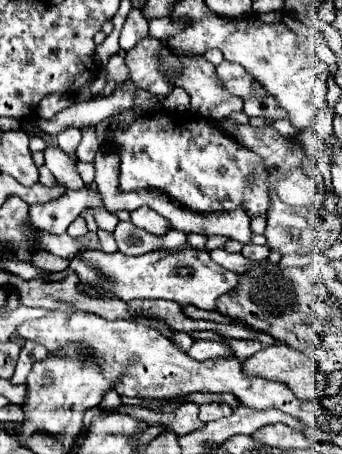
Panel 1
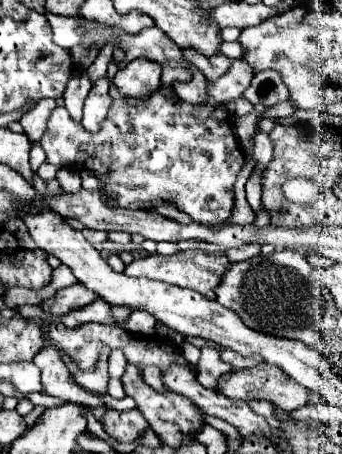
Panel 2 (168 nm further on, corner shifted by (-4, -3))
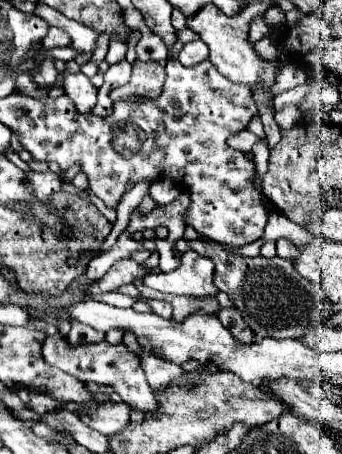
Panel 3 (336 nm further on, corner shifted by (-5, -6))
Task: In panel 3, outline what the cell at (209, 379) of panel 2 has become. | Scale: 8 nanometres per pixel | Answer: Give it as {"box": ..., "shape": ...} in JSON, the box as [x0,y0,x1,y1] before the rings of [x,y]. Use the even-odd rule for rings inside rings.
{"box":[217,308,253,342],"shape":[[[223,308],[217,318],[221,320],[221,324],[239,340],[239,342],[253,342],[253,330],[243,322],[241,312],[237,308]]]}

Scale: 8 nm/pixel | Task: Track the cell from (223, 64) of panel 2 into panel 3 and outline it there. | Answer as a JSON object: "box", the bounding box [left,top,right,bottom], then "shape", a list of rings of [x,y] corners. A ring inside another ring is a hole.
{"box":[177,40,209,66],"shape":[[[195,40],[195,42],[189,42],[189,44],[183,46],[183,50],[181,50],[181,54],[177,56],[177,60],[179,60],[181,64],[185,64],[185,66],[193,66],[193,64],[205,60],[207,54],[209,54],[207,44],[201,42],[201,40]]]}

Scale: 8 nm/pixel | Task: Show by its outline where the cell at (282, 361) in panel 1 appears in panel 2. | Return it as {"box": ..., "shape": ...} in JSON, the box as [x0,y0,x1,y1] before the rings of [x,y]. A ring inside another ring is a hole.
{"box":[220,363,310,411],"shape":[[[260,363],[260,367],[252,369],[232,369],[228,375],[224,375],[224,379],[220,379],[220,391],[226,397],[242,401],[266,399],[276,407],[280,407],[282,411],[292,411],[310,403],[310,391],[306,387],[300,387],[290,375],[286,375],[278,365],[272,363]]]}

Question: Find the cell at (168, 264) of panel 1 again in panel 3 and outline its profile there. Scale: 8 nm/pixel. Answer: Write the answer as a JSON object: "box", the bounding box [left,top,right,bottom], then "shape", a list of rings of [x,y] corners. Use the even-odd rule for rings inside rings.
{"box":[143,250,219,296],"shape":[[[193,250],[181,256],[181,266],[173,272],[153,272],[143,278],[143,284],[163,294],[215,296],[219,290],[213,284],[213,262]]]}

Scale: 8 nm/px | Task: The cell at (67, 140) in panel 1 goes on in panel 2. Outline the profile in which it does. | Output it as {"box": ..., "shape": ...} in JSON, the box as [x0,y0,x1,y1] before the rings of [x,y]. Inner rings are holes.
{"box":[64,71,92,121],"shape":[[[80,71],[70,79],[66,93],[64,93],[64,101],[66,101],[64,107],[68,109],[68,113],[74,121],[82,119],[82,105],[84,105],[84,99],[88,97],[90,89],[92,89],[92,83],[90,83],[86,71]]]}

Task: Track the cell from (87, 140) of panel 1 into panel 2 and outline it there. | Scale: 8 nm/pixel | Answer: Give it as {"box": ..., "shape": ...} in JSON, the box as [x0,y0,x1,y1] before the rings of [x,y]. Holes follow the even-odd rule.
{"box":[82,79,112,133],"shape":[[[100,79],[94,83],[94,87],[84,103],[82,125],[88,129],[88,133],[100,131],[100,125],[106,119],[110,105],[112,105],[112,99],[108,97],[108,81]]]}

